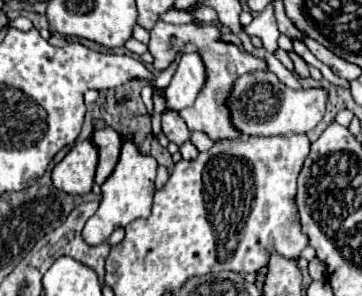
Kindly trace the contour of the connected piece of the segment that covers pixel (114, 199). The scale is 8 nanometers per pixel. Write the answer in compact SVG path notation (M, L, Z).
M122 136L122 150L114 172L102 184L102 202L96 214L84 226L84 240L88 244L100 244L110 238L116 224L126 226L136 218L148 218L154 196L154 178L156 178L156 160L150 154L142 154L134 144L132 136Z

